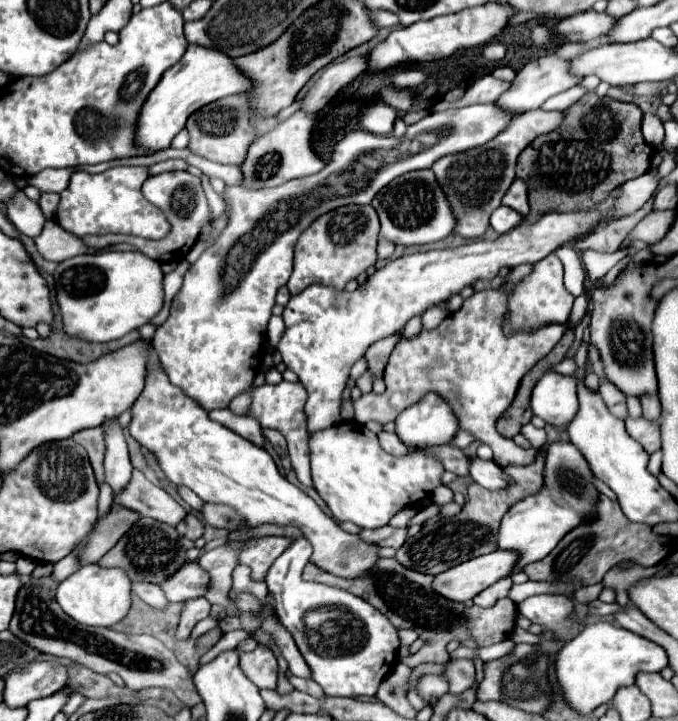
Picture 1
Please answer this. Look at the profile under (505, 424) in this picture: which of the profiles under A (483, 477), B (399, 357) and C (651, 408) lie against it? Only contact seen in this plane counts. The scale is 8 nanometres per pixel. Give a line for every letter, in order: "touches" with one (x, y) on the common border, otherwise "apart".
A: apart
B: touches (517, 390)
C: apart

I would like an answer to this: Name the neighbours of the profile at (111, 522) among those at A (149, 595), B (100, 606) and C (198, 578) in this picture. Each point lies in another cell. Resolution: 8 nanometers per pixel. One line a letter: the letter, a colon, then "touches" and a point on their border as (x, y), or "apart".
A: apart
B: touches (89, 563)
C: apart

